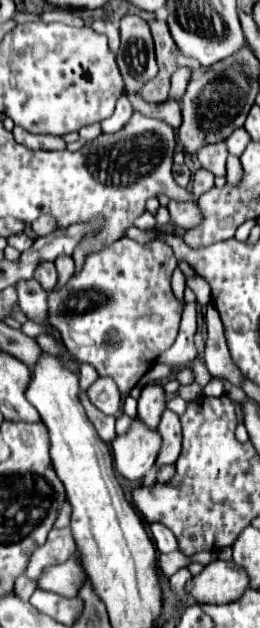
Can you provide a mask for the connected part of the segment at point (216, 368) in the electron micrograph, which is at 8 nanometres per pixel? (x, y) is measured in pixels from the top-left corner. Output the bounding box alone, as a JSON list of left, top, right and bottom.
[206,304,244,386]

